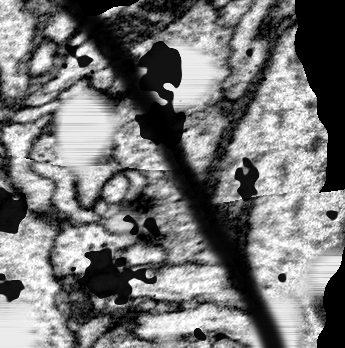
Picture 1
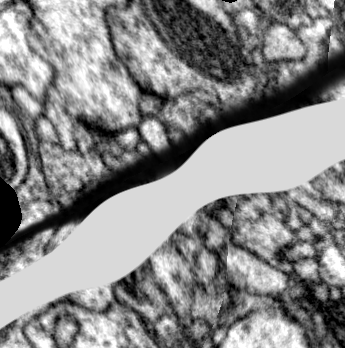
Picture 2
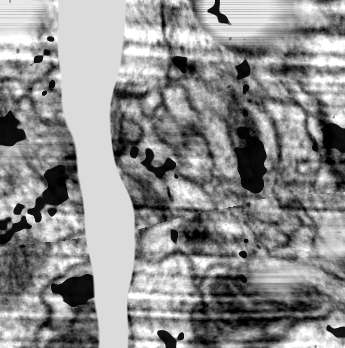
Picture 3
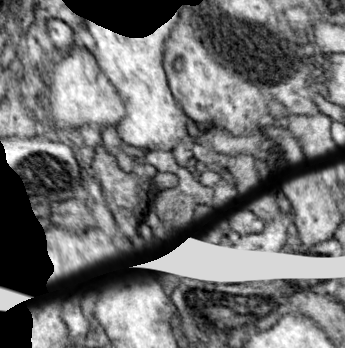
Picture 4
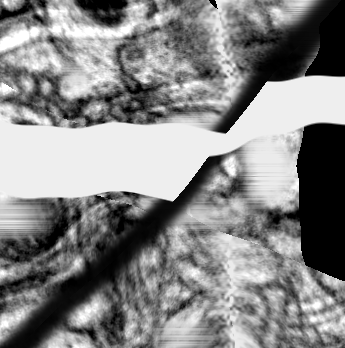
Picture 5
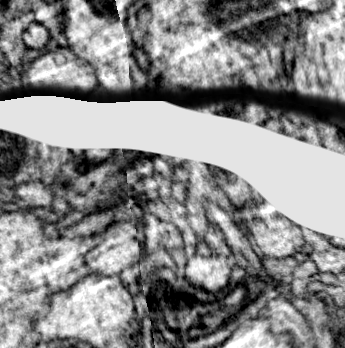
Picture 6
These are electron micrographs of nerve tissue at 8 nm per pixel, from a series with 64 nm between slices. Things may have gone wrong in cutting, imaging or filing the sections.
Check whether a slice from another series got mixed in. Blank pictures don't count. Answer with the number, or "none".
1

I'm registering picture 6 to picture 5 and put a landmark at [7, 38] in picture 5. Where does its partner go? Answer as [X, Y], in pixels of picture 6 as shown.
[34, 70]

